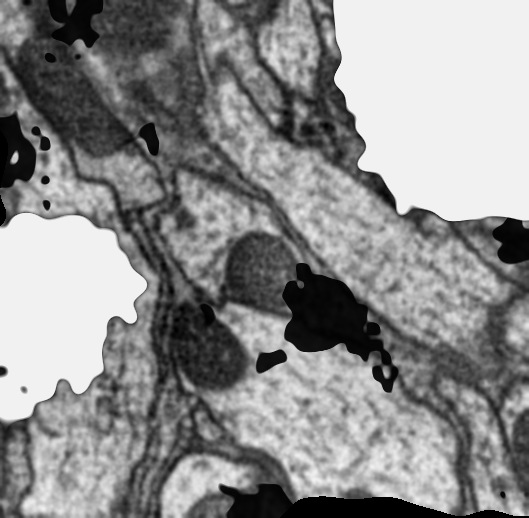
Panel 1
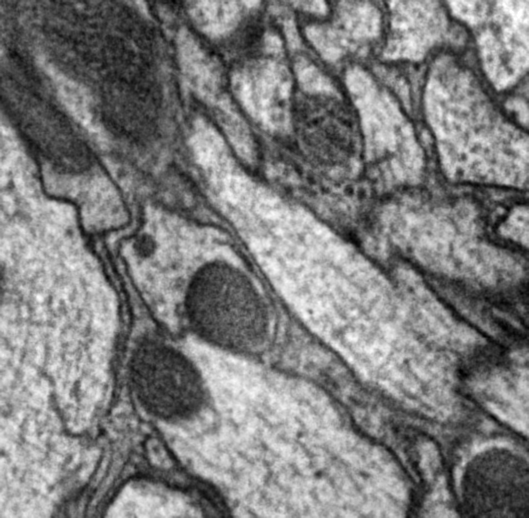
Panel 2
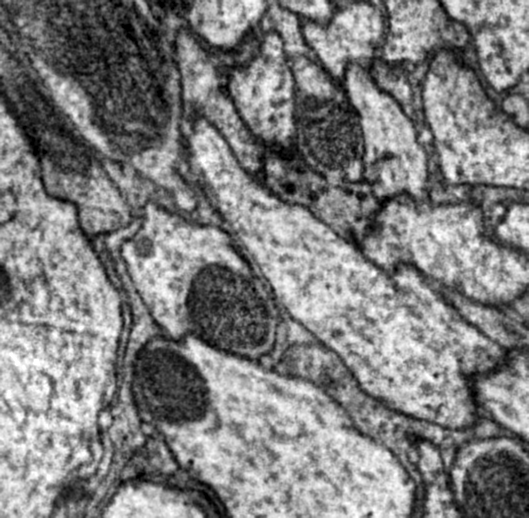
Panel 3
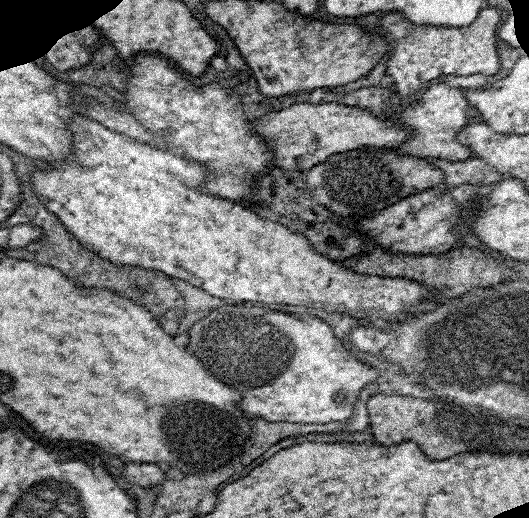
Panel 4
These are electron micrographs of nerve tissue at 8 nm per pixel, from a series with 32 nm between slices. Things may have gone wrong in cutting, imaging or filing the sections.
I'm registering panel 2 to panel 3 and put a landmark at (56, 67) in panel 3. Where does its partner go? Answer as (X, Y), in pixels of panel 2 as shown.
(56, 67)

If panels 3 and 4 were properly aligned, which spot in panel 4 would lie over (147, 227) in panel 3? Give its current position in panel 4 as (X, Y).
(357, 385)

